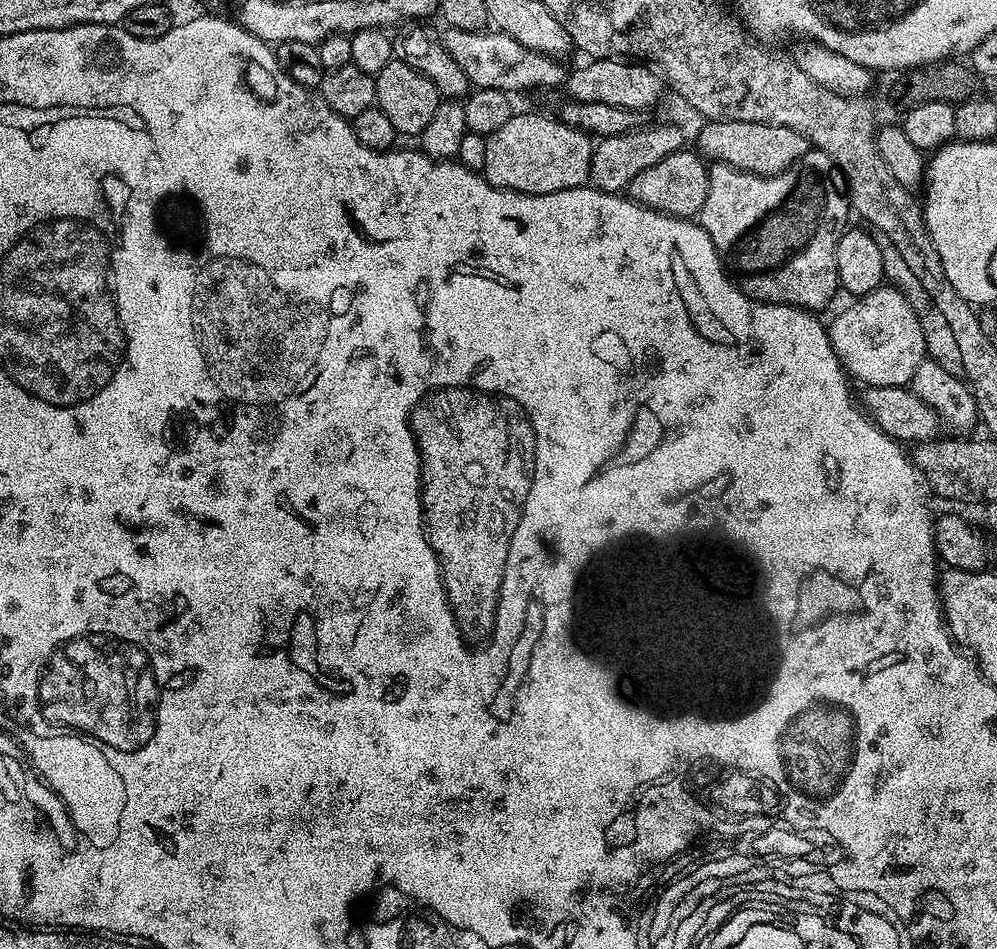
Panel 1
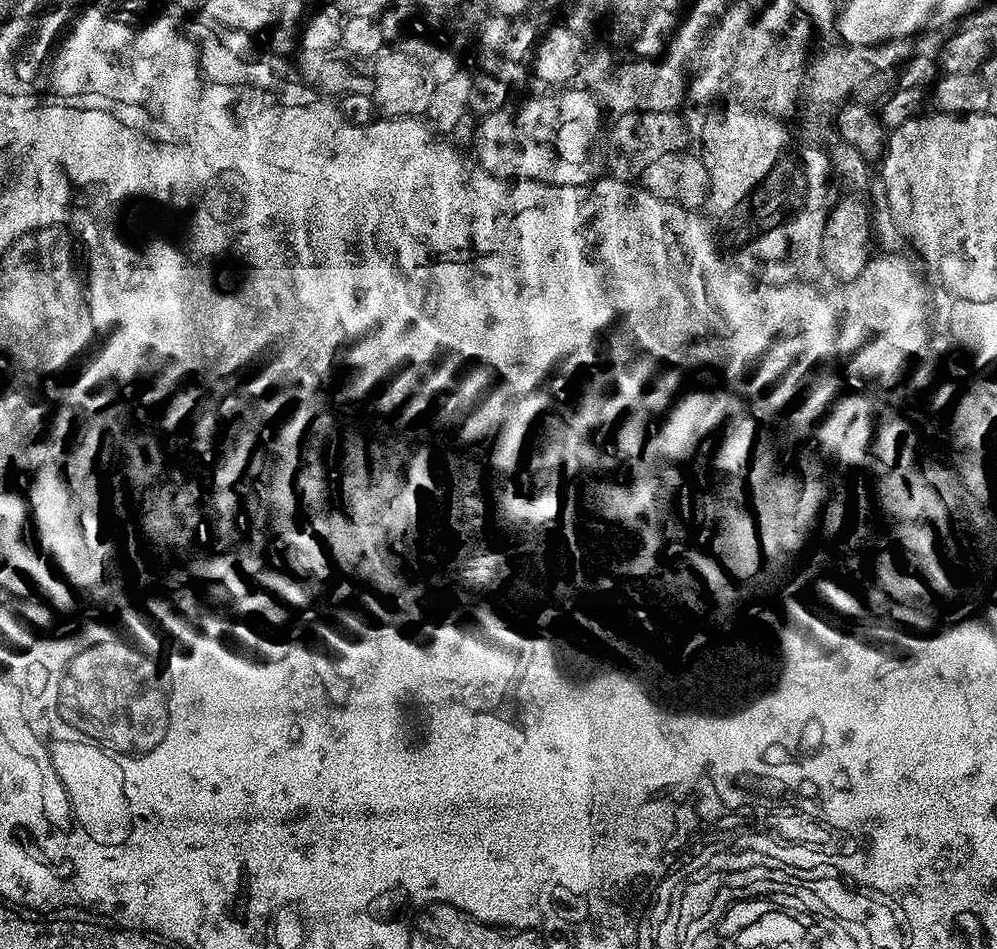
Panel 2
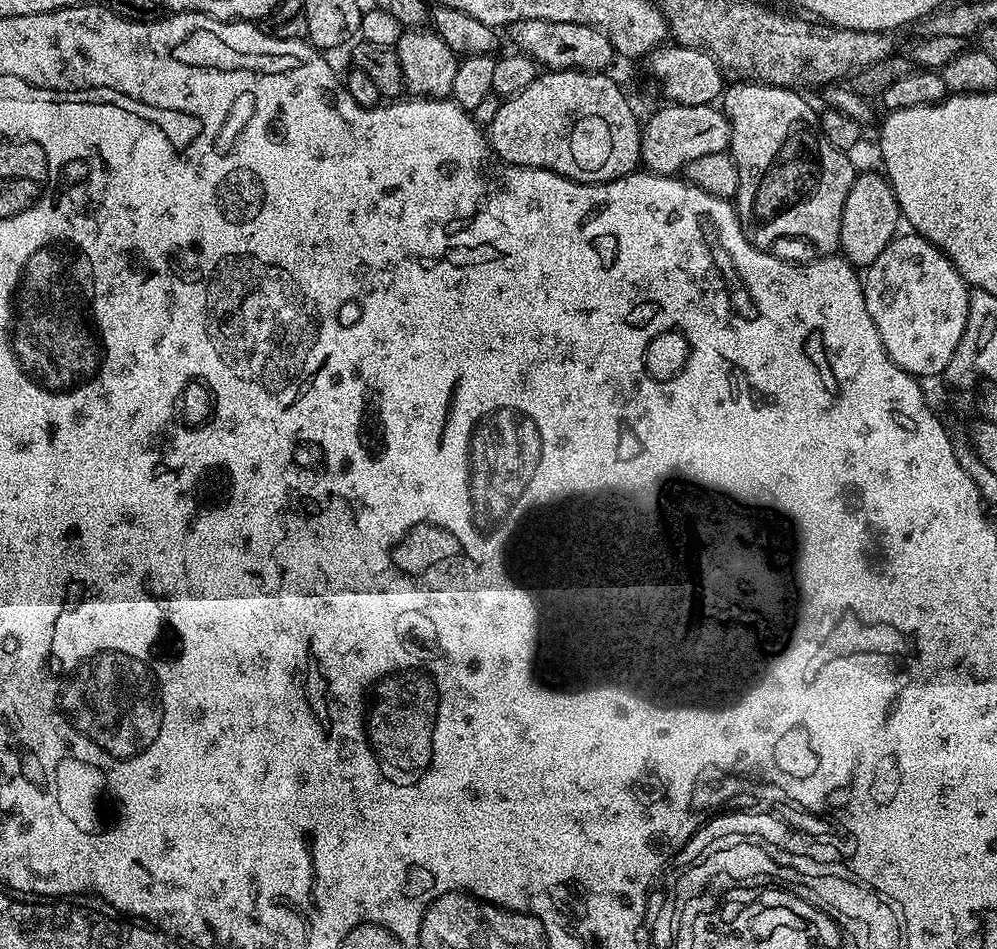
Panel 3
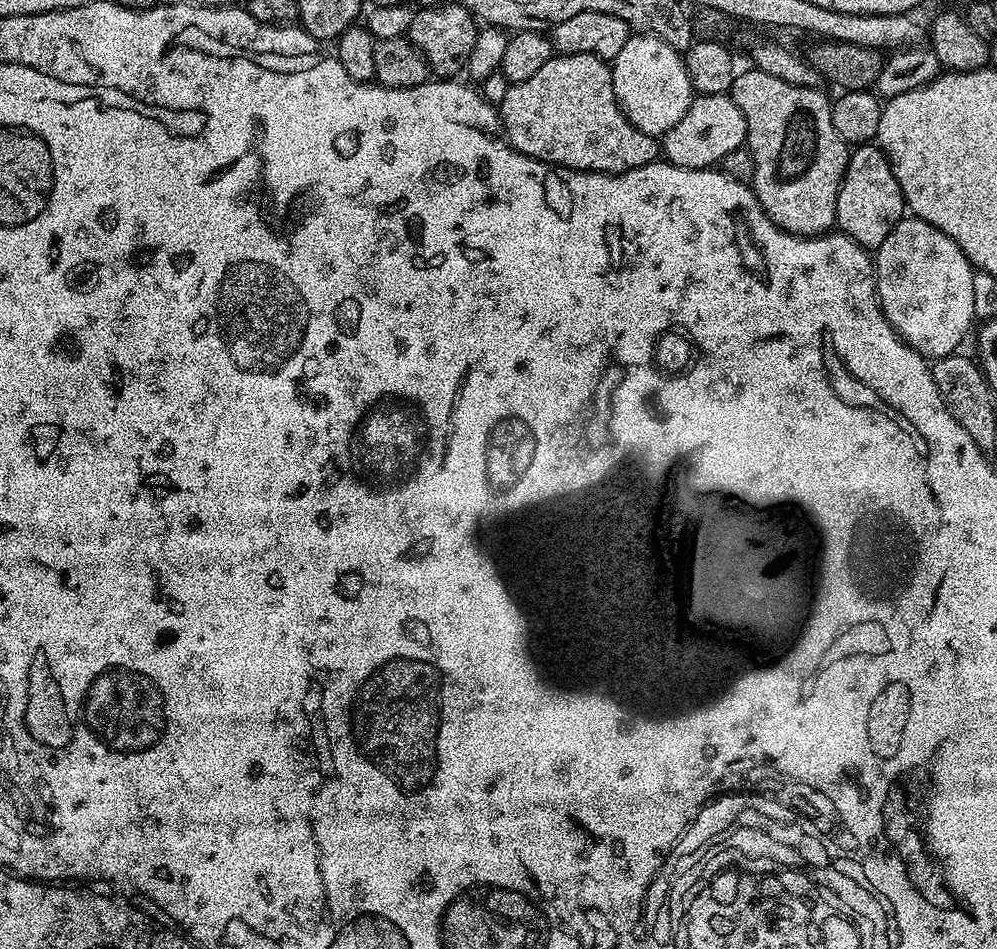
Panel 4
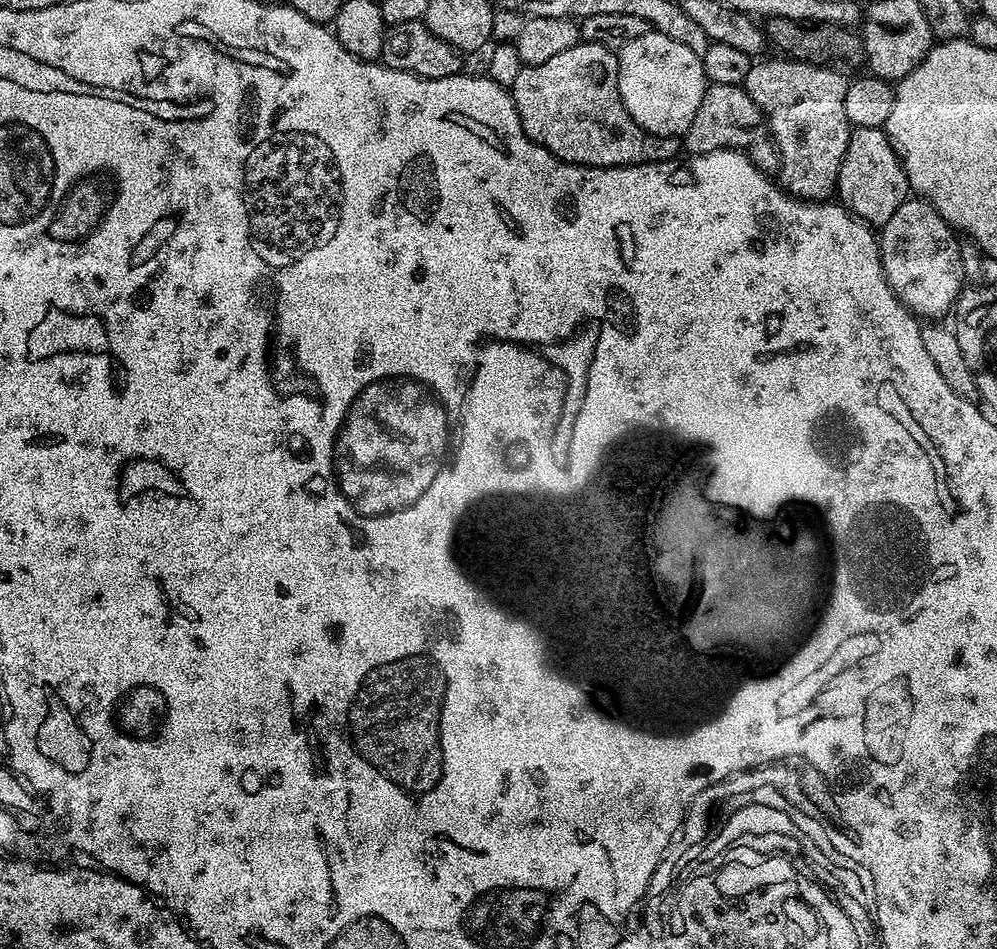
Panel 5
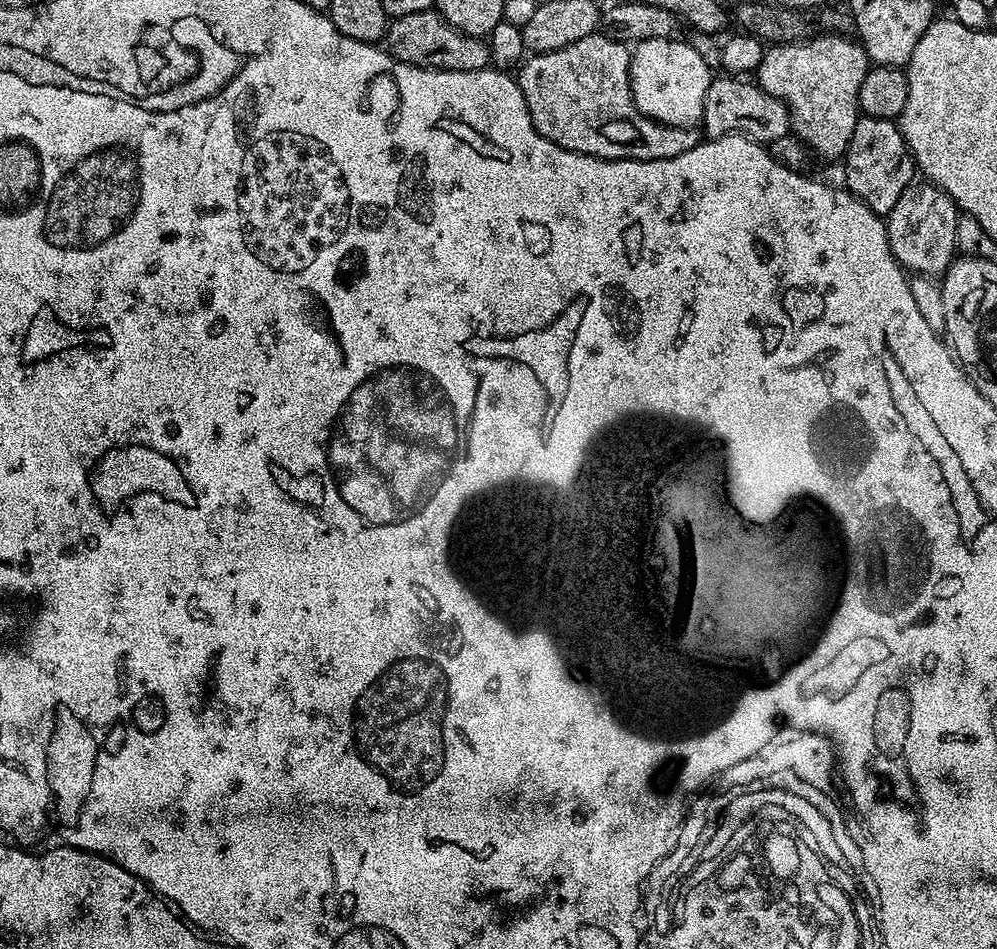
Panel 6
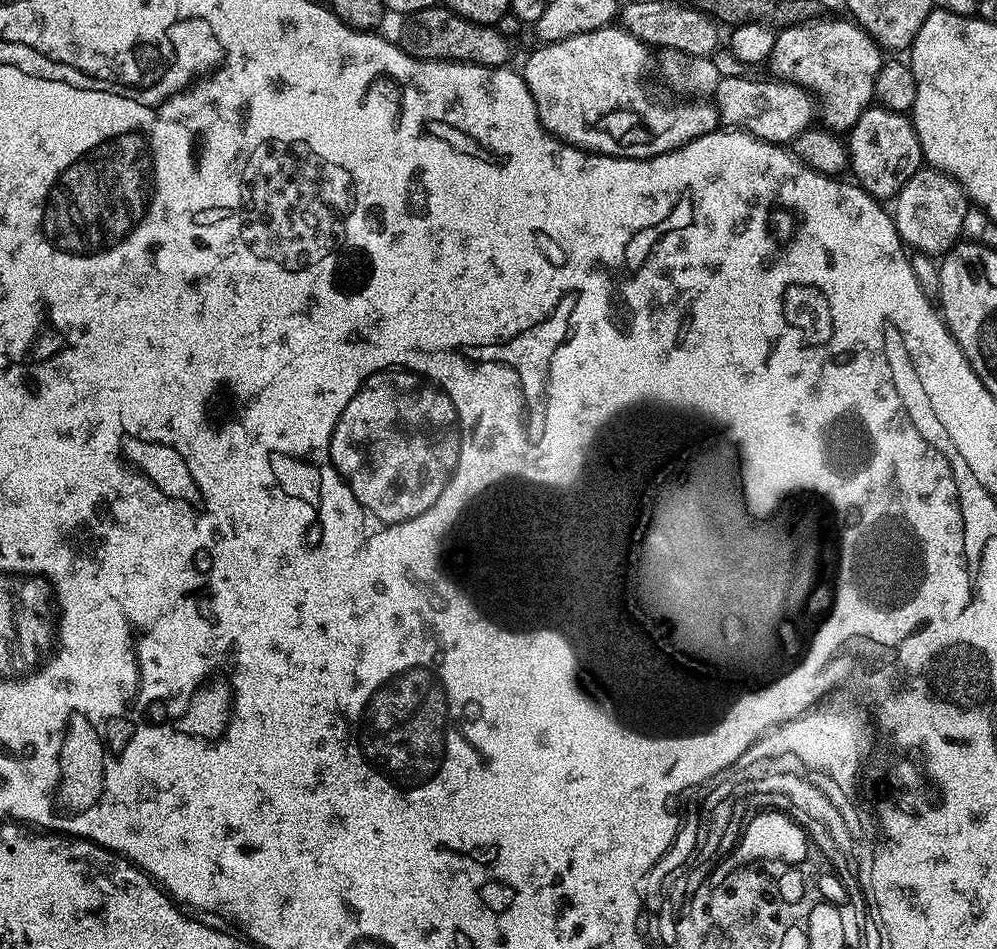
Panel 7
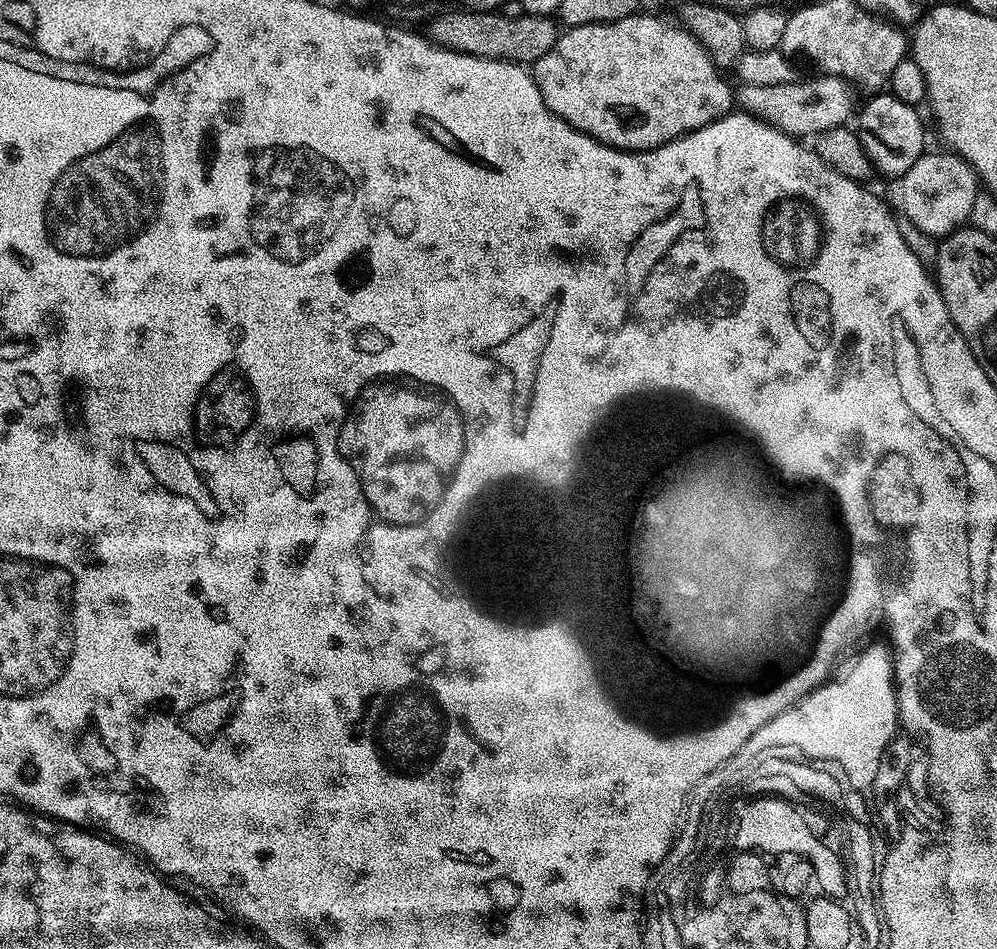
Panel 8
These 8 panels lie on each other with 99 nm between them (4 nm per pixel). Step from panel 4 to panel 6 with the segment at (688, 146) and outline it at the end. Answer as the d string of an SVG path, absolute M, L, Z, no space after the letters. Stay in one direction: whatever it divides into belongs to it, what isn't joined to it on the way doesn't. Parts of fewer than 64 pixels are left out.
M720 74L713 79L709 89L706 90L704 114L702 119L702 132L707 139L717 140L723 136L744 136L747 140L754 140L758 144L769 145L772 141L789 135L790 121L788 118L788 106L778 96L766 94L760 85L749 82L747 79L737 78L732 74Z

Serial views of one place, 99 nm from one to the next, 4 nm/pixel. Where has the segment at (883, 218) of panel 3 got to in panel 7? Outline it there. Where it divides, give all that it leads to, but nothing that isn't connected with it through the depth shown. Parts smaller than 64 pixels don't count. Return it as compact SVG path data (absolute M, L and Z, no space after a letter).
M869 106L858 122L847 133L848 162L855 183L865 192L884 202L910 182L910 178L922 167L920 143L911 119L905 113L892 112L888 108Z

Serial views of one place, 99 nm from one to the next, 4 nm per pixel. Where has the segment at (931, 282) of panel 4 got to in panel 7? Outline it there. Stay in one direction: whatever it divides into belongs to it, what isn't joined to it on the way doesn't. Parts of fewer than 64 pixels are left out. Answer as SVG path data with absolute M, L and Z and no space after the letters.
M922 166L902 186L902 190L894 197L894 219L900 239L909 249L927 252L929 256L943 257L958 243L962 236L962 218L966 218L966 210L970 201L964 187L955 177L941 168Z

